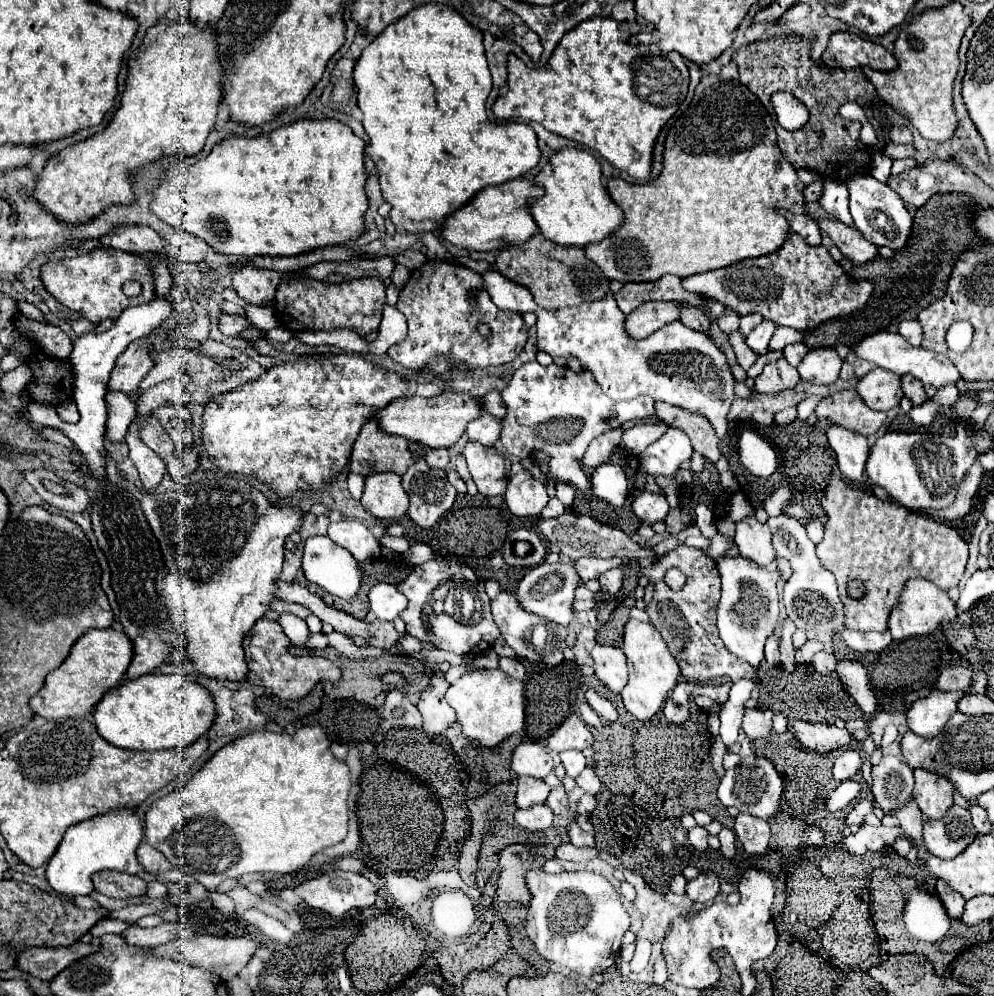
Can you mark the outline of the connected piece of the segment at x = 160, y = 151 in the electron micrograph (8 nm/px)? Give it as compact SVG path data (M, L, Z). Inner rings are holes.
M167 16L147 30L143 44L129 58L129 72L125 80L125 92L121 94L121 106L117 108L111 124L91 138L61 150L49 158L43 166L33 198L51 216L69 226L87 224L95 216L101 216L109 206L127 206L135 202L133 176L145 164L157 162L165 156L195 156L203 150L205 140L215 124L219 110L219 58L215 48L213 28L197 28L189 20Z

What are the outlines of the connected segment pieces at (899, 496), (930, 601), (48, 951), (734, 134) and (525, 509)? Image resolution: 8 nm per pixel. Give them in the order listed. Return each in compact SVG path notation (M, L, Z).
M887 432L871 446L865 470L869 478L885 488L901 506L919 512L949 506L955 498L955 486L959 486L965 472L975 462L975 456L977 452L969 432L959 432L951 438L941 434Z
M909 578L903 586L903 592L899 594L899 604L893 608L891 618L889 618L889 630L895 640L903 638L913 638L913 636L923 636L931 634L937 630L943 622L951 622L957 616L953 600L947 596L945 590L941 590L937 584L925 578Z
M77 940L71 946L59 946L59 948L29 948L19 952L17 966L23 972L29 972L41 980L53 980L69 964L97 950L99 950L97 946L83 944L81 940Z
M703 76L689 110L673 122L667 134L661 176L647 184L611 178L607 190L625 214L623 224L605 240L585 246L585 252L589 260L599 264L607 278L619 282L655 282L663 274L687 278L743 258L773 254L791 232L789 222L777 210L805 214L803 188L805 184L799 180L797 170L777 146L771 116L759 98L737 80L729 82L719 76Z
M515 462L509 474L505 502L515 516L539 516L549 502L549 496L543 482L533 478L521 462Z

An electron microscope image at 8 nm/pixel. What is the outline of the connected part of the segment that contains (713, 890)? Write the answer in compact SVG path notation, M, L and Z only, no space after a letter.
M713 872L709 874L699 874L695 880L687 882L687 896L693 902L707 904L719 894L719 880Z

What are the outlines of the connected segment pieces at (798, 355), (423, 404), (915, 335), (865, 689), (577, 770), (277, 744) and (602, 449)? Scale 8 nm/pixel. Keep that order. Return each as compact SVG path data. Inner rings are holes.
M797 342L797 344L789 344L789 346L785 346L785 360L791 364L791 366L799 366L799 360L803 360L803 356L809 352L811 348L807 346L807 344L803 344L803 342Z
M443 392L435 398L419 398L419 396L399 398L391 402L387 408L383 408L383 412L377 412L377 424L385 434L403 436L411 442L419 442L429 448L443 448L443 446L449 448L461 438L467 424L475 416L479 416L481 410L489 410L493 416L501 416L501 418L507 414L507 406L503 404L499 392L489 392L483 398L483 402L485 402L483 408L475 406L475 400L467 392Z
M917 320L915 322L901 322L899 324L899 334L905 336L909 340L909 344L913 344L915 348L921 348L923 330L921 330L921 324Z
M837 660L837 674L845 686L845 690L855 698L859 708L865 714L875 712L875 692L869 684L869 676L863 664L857 660Z
M565 750L559 754L561 756L561 764L565 766L565 772L569 776L579 776L585 770L585 756L579 750Z
M303 726L299 728L295 734L277 734L277 732L251 732L247 736L241 736L233 742L229 742L227 746L223 746L221 750L217 750L203 766L201 770L179 790L155 800L149 810L147 810L147 824L145 824L145 836L147 842L151 846L155 846L159 852L163 852L171 864L175 868L179 868L181 872L193 876L197 882L201 882L207 890L213 890L219 882L227 880L227 878L239 878L243 874L251 874L251 872L265 872L265 870L275 870L279 874L289 874L295 872L297 868L305 866L309 862L309 858L337 842L341 842L347 836L347 828L349 828L349 816L347 816L347 796L349 796L349 788L351 788L351 776L349 776L349 766L343 760L337 760L331 754L329 748L329 738L327 734L319 728L319 726Z
M615 428L615 430L609 430L607 434L597 436L589 444L589 448L587 448L585 456L583 456L583 466L597 468L599 464L609 462L611 454L613 454L613 448L617 446L617 438L621 438L621 434L623 434L623 430L621 428ZM613 440L615 440L615 446L613 446Z

